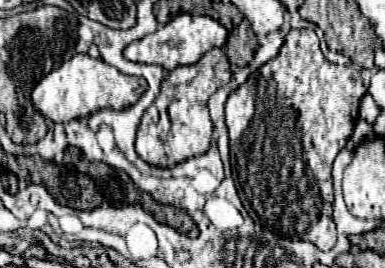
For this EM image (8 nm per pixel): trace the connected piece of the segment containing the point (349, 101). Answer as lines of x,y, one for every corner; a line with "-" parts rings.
293,29
289,31
289,35
285,37
285,43
279,51
279,55
269,61
267,65
263,65
259,71
255,71
251,75
251,79
241,85
237,91
233,91
227,99
227,105
225,105
225,117
227,117
227,127
229,127
229,137
231,137
231,145
247,145
247,183
253,191
253,197
251,197
251,207
253,211
257,213
257,217
261,219
261,225
265,229
269,229
273,235
279,235
279,237
285,237
285,239
303,239
303,241
311,241
315,243
321,251
329,251
335,243
337,243
337,231
335,231
335,221
333,221
333,179
331,179
331,167
333,167
333,161
337,157
337,153
345,147
347,139
351,137
353,133
353,127
355,127
355,121
359,119
359,103
363,99
363,95
367,93
367,87
363,85
363,79
361,79
361,73
359,69
355,69
353,65
331,65
321,49
319,49
319,39
315,35
313,29

